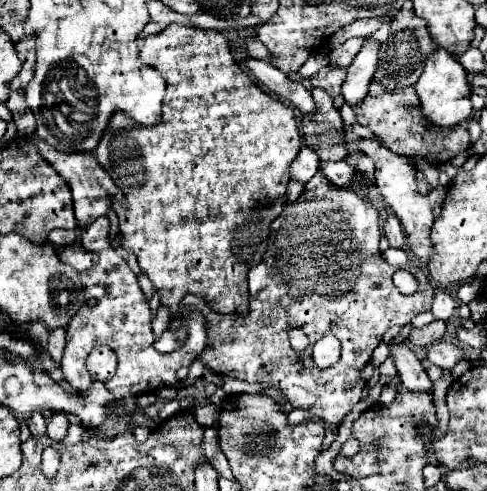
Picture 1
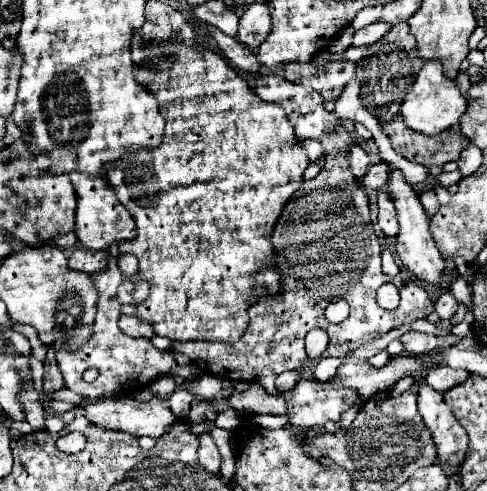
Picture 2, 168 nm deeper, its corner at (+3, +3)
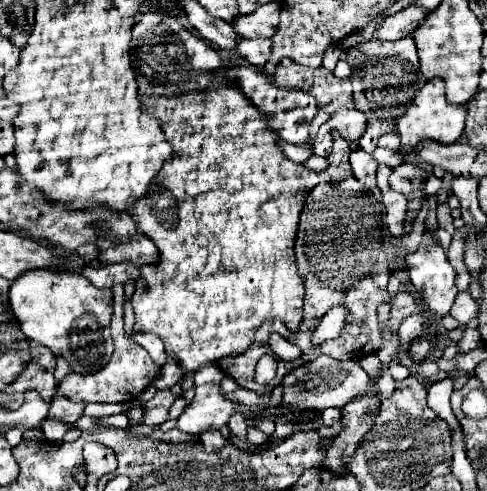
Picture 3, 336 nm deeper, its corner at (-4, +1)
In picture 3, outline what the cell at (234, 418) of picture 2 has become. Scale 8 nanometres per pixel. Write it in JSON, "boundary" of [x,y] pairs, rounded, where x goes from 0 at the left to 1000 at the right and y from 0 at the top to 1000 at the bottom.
{"boundary":[[[509,868],[505,896],[509,896],[509,904],[517,904],[517,908],[534,908],[534,904],[542,904],[542,900],[550,896],[550,888],[546,888],[542,880],[534,880],[526,868]]]}

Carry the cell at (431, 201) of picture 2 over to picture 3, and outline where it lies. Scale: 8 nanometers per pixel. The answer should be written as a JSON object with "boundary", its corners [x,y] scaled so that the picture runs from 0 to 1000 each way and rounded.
{"boundary":[[[903,415],[895,428],[895,444],[899,444],[899,464],[912,464],[916,473],[932,473],[932,456],[928,456],[928,440],[924,440],[924,420],[920,415]]]}

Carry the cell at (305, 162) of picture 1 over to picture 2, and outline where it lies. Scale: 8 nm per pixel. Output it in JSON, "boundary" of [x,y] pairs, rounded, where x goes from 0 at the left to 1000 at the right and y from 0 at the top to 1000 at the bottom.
{"boundary":[[[630,283],[622,285],[620,293],[628,305],[628,314],[634,320],[637,334],[655,334],[667,320],[667,310],[661,295],[651,285]]]}

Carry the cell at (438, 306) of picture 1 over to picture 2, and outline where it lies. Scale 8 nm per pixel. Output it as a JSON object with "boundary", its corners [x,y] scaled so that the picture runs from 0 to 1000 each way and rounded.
{"boundary":[[[922,595],[906,599],[893,615],[893,635],[906,644],[906,652],[922,652],[938,635],[938,627],[943,627],[943,615]]]}

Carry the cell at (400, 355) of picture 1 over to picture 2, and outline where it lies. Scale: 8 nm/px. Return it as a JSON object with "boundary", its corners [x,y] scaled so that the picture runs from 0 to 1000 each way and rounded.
{"boundary":[[[873,774],[856,778],[860,790],[860,839],[869,859],[889,884],[897,908],[897,937],[922,965],[943,965],[943,945],[955,937],[959,884],[934,855],[926,831],[914,823],[910,802],[889,794]]]}

